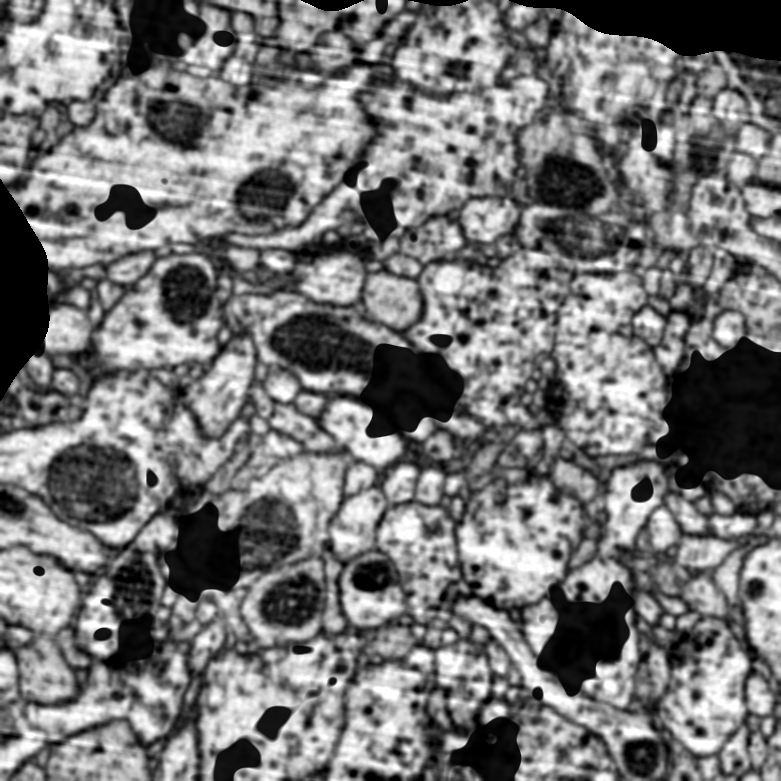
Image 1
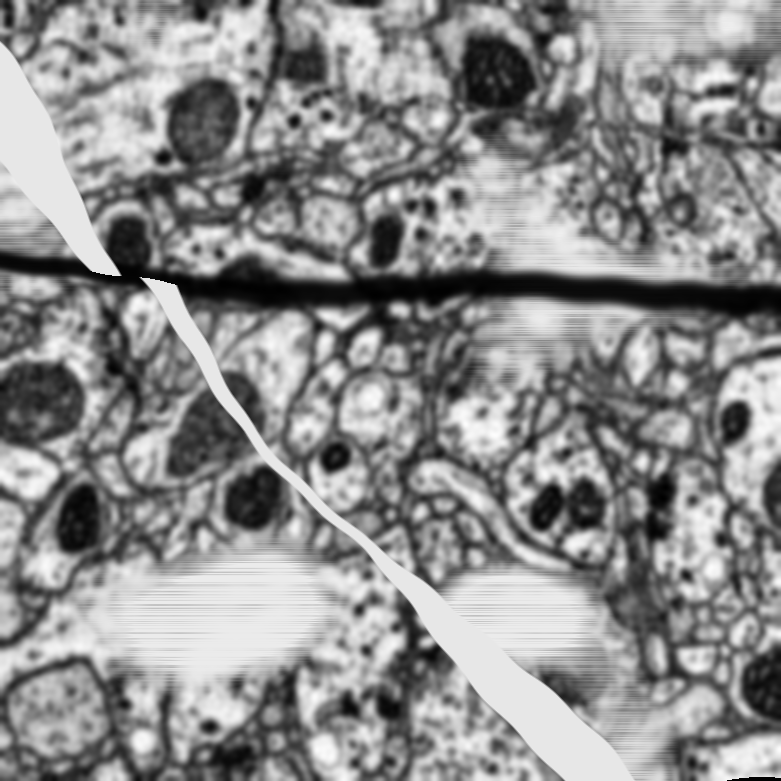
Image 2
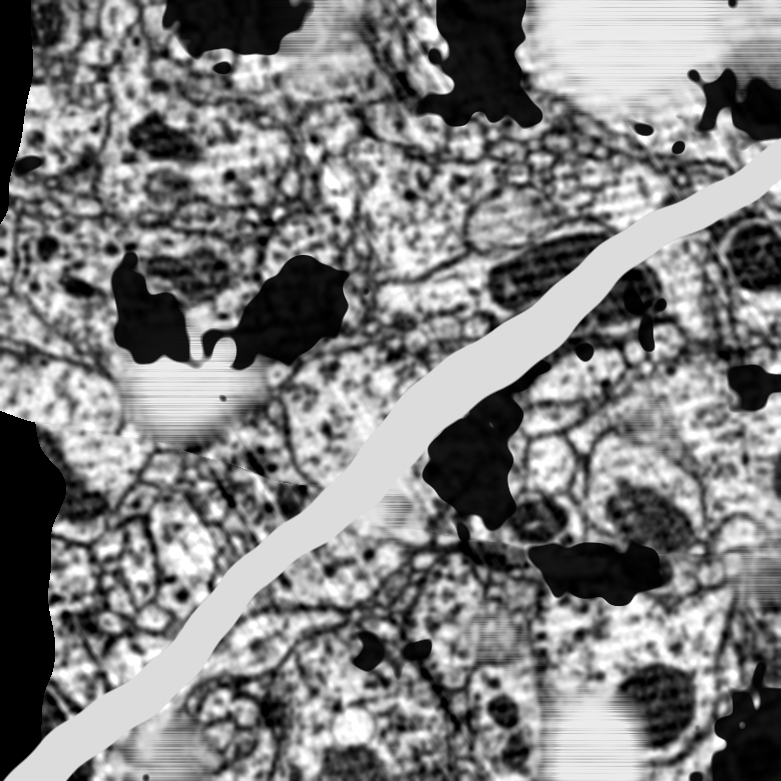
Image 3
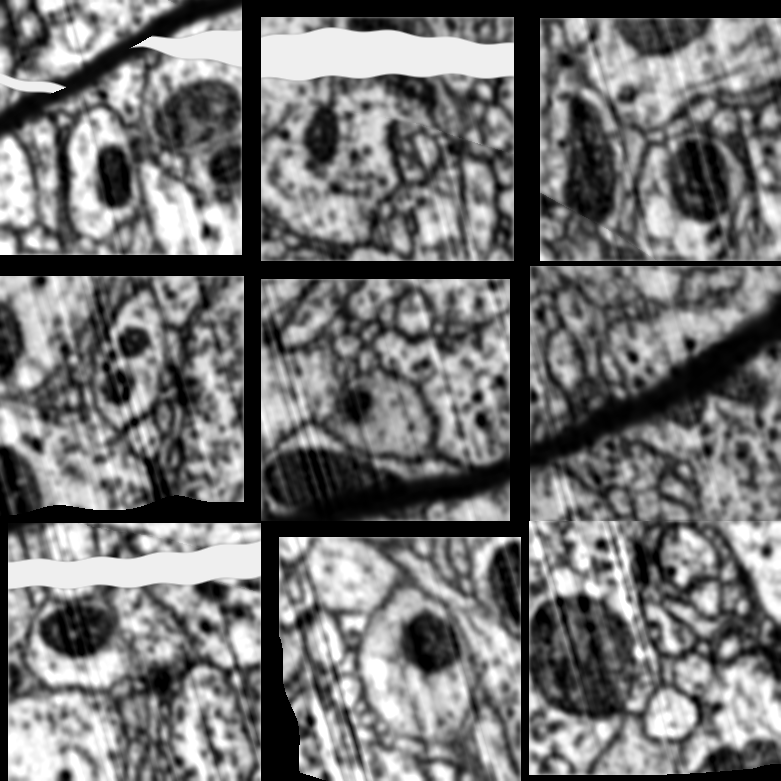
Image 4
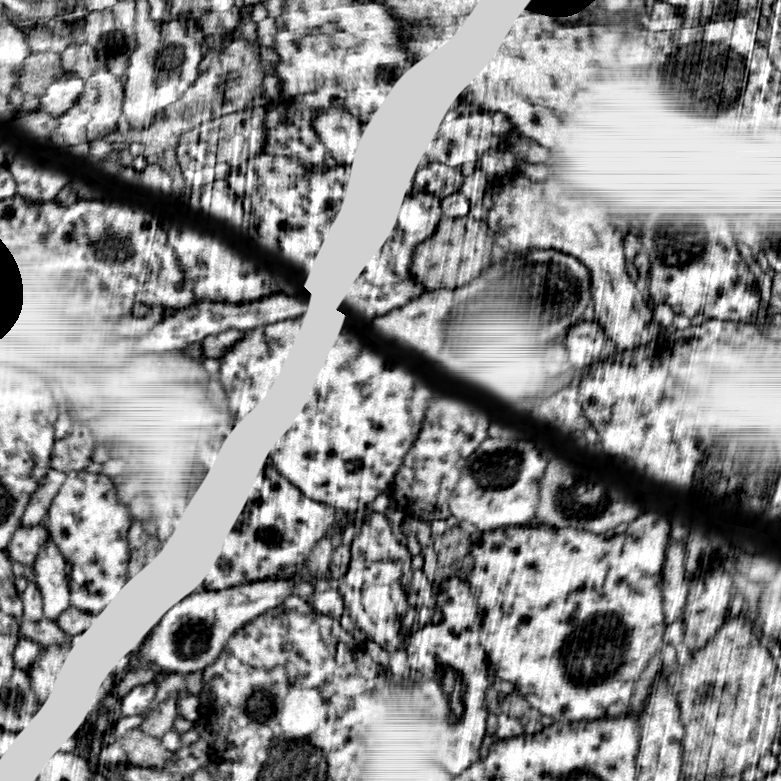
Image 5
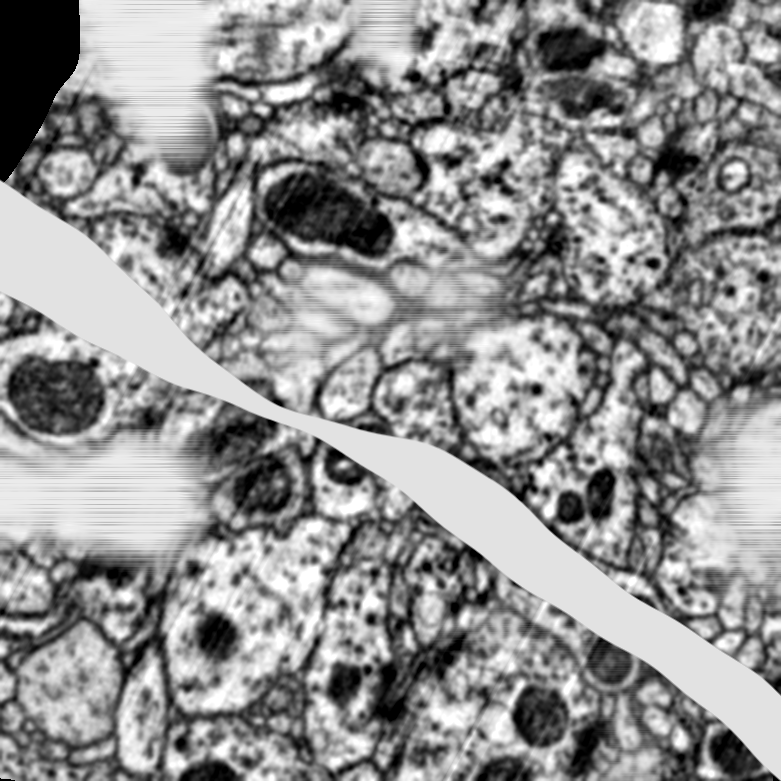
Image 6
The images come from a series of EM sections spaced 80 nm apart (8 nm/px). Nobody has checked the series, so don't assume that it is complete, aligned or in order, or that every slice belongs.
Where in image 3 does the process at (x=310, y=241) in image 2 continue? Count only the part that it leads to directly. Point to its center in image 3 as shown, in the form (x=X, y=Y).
(x=517, y=216)

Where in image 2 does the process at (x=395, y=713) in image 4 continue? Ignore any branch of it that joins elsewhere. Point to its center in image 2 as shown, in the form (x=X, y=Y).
(x=58, y=713)

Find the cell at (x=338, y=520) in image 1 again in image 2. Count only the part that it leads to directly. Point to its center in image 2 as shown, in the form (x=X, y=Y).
(x=310, y=419)

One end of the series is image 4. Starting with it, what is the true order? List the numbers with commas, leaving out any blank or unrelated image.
4, 3, 5, 6, 1, 2

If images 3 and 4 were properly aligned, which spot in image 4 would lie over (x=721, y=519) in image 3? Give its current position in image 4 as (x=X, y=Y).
(x=122, y=107)

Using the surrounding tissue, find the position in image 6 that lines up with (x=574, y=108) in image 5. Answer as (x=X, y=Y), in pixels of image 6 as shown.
(x=294, y=23)

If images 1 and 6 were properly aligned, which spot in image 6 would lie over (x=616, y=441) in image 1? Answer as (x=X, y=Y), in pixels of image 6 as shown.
(x=617, y=289)

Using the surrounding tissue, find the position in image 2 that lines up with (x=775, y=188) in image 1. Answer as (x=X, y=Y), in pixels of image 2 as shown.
(x=701, y=64)

